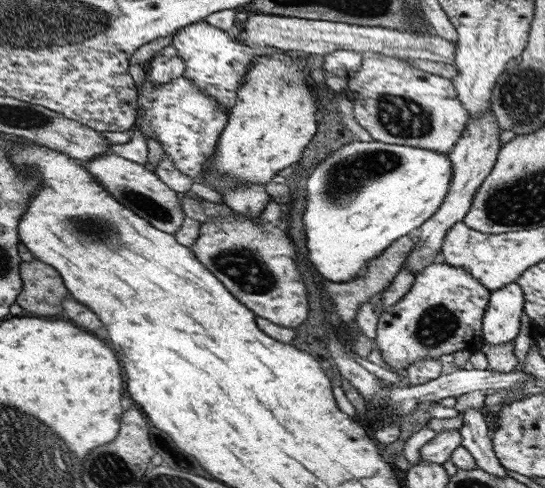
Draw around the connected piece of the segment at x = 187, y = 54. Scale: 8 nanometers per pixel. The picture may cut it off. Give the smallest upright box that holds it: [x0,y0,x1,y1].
[171,20,263,112]

